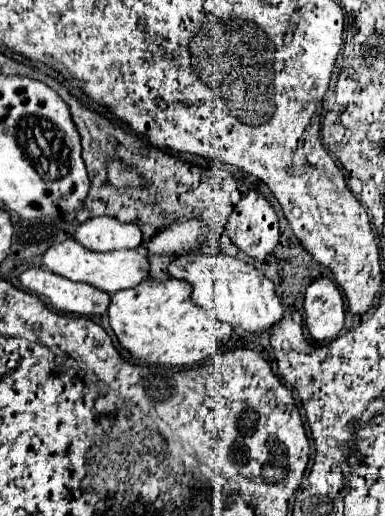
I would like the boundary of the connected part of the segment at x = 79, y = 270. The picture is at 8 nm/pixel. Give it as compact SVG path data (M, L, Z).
M69 238L61 244L49 246L47 252L43 254L43 268L53 274L59 274L63 278L69 278L69 280L77 280L77 282L85 280L91 286L95 286L107 294L115 294L119 290L133 288L149 276L149 260L147 260L147 256L139 254L137 250L113 250L113 252L101 254L101 252L91 252L91 250L83 248L73 238Z

